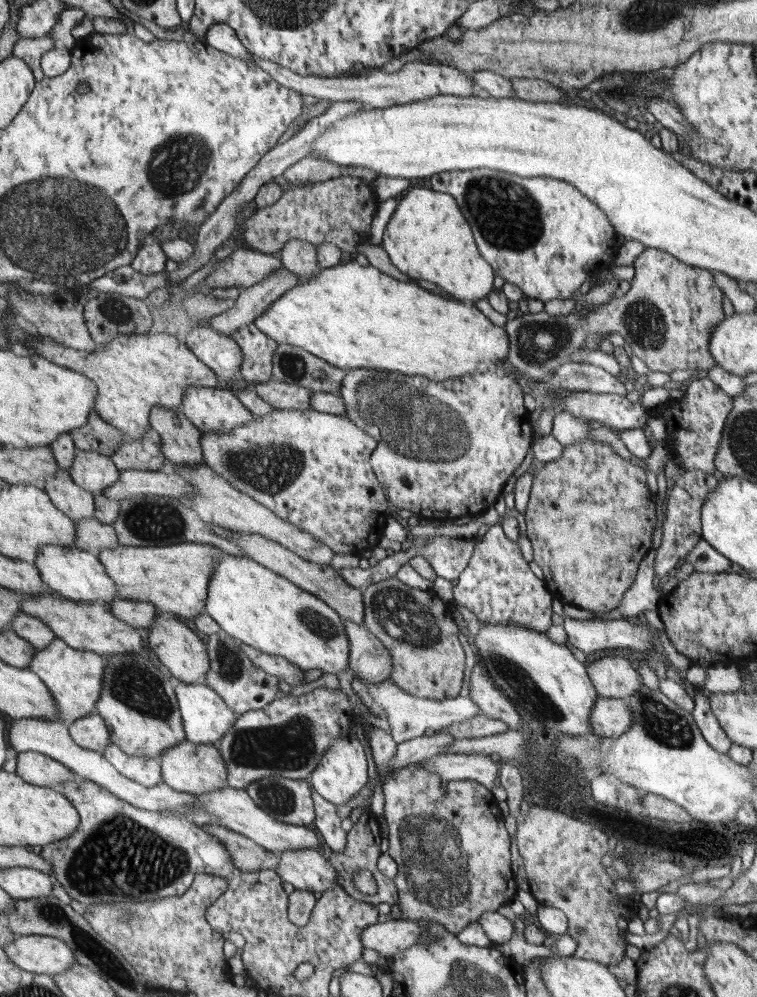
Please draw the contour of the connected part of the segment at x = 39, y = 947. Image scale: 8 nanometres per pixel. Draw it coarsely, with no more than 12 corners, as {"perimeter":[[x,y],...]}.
{"perimeter":[[15,936],[3,952],[19,970],[57,976],[77,964],[51,936]]}

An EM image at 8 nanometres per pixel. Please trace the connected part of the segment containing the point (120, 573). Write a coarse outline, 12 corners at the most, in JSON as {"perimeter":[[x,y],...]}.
{"perimeter":[[105,548],[117,600],[195,618],[223,550]]}

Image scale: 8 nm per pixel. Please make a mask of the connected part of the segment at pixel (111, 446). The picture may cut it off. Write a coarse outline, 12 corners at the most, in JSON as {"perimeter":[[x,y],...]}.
{"perimeter":[[91,412],[71,430],[77,450],[111,458],[127,440],[123,432]]}

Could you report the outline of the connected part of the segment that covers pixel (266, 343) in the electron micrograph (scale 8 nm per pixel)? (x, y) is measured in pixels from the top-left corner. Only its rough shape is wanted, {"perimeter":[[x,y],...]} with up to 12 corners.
{"perimeter":[[255,324],[231,338],[243,352],[239,374],[251,384],[273,378],[279,344]]}

